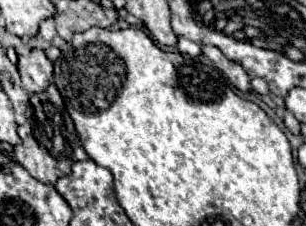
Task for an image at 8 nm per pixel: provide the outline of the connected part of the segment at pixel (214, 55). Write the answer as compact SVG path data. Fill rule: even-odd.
M204 45L202 47L202 53L228 77L228 81L240 89L242 93L248 93L252 87L250 87L250 77L246 75L246 71L242 69L242 65L238 65L236 61L230 61L218 47L214 45Z

